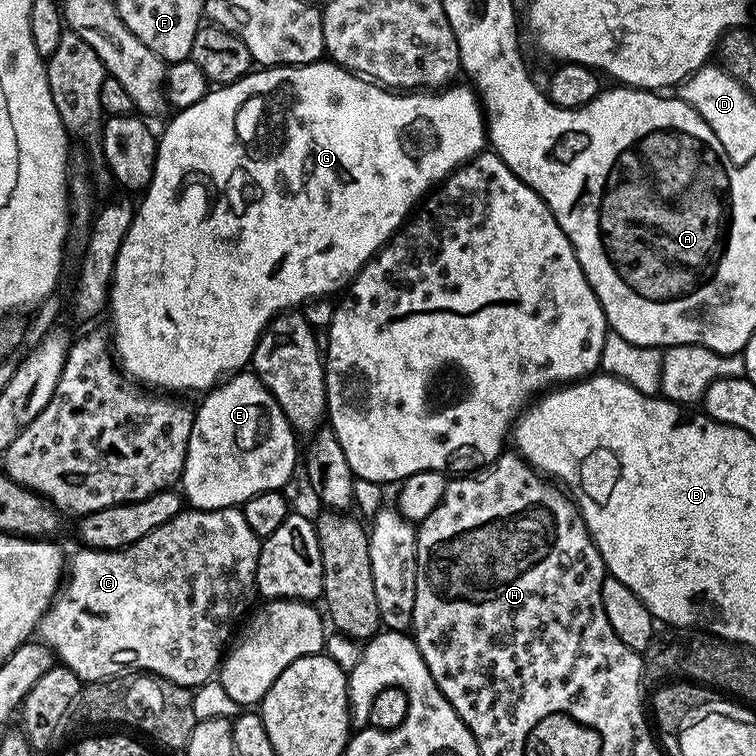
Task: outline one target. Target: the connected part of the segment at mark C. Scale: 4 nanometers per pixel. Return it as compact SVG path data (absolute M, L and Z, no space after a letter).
M239 507L215 508L204 510L203 508L192 508L178 513L166 526L158 526L158 530L150 530L146 538L138 538L125 548L85 548L81 547L80 552L71 553L70 563L66 568L66 579L56 594L55 600L50 607L44 611L38 627L39 639L52 651L53 657L63 667L68 668L78 677L81 682L93 680L110 680L113 676L123 676L129 670L151 672L154 676L161 676L170 682L182 685L183 688L195 689L197 686L206 683L217 675L222 661L229 647L228 639L236 628L236 623L245 619L248 607L252 604L252 596L257 595L256 591L256 567L258 566L258 554L260 553L261 537L250 530L246 523L243 511Z

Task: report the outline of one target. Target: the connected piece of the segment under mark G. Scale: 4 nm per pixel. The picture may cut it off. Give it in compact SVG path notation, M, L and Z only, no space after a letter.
M317 62L314 64L297 64L295 66L264 66L259 70L253 70L243 76L238 82L213 87L202 98L202 102L194 102L194 106L186 106L175 113L176 117L169 122L158 136L156 146L156 165L152 171L152 181L149 182L146 191L143 193L144 201L138 204L132 217L132 225L122 242L122 250L118 250L118 262L114 262L114 274L112 275L112 287L108 290L107 311L112 312L112 332L110 331L110 343L114 349L115 359L125 376L131 378L137 385L148 390L159 390L164 394L184 394L180 392L207 393L216 387L225 378L233 375L237 370L243 369L252 363L252 351L260 341L260 336L265 328L276 319L277 316L289 311L299 309L309 302L321 298L331 297L331 292L347 289L352 283L353 276L357 276L362 266L384 247L402 225L413 215L414 209L429 195L451 172L473 160L486 148L486 117L480 103L480 97L476 95L471 87L456 88L449 86L439 90L389 90L375 82L369 82L365 77L356 75L355 72L348 72L345 68L339 68L331 62Z

